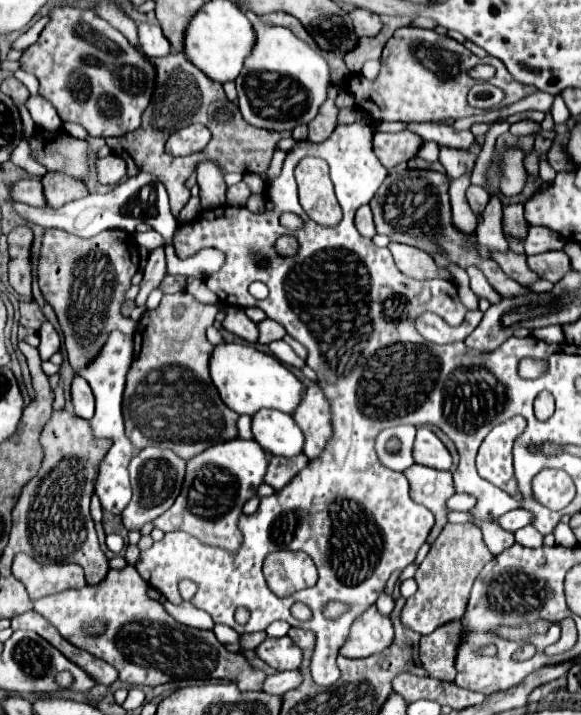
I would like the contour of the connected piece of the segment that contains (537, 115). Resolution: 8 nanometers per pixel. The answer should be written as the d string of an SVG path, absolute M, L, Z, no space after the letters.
M527 111L525 113L517 113L510 117L505 117L505 119L497 119L497 121L509 121L510 124L519 122L521 120L533 120L535 122L541 123L545 118L545 114L540 111Z

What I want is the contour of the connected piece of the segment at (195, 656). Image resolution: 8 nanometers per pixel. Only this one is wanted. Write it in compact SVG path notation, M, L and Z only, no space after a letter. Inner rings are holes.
M127 565L121 571L111 569L107 573L107 577L95 585L95 587L83 587L83 589L67 589L55 595L47 595L41 599L33 601L33 609L39 611L39 615L43 615L69 643L73 643L79 649L85 649L89 653L93 653L95 657L111 663L117 671L119 671L119 679L133 683L133 685L163 685L169 681L181 681L181 679L227 679L233 683L241 685L241 677L247 675L247 691L261 691L263 689L263 681L265 681L265 673L255 669L241 653L229 653L213 635L213 631L199 631L199 629L191 629L185 627L181 623L177 623L159 601L151 599L147 595L149 585L141 579L141 575L137 573L135 567ZM91 623L105 623L105 631L101 635L95 635L95 639L91 639L91 635L83 635L83 627L91 625Z

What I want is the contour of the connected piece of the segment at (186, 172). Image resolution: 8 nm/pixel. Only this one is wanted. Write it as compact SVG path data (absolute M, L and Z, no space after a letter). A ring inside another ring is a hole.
M171 53L161 59L149 59L157 67L157 87L153 93L153 99L149 107L143 113L143 123L137 131L127 133L123 137L109 137L107 145L111 151L125 159L127 163L127 175L133 177L139 171L155 175L167 189L169 201L171 201L171 213L179 217L179 211L189 201L189 189L185 187L187 177L195 171L197 163L201 159L213 159L219 161L225 173L237 171L237 173L267 173L269 163L273 159L273 151L279 139L289 137L289 133L277 133L267 131L259 127L251 127L243 117L235 103L231 103L225 97L223 87L209 79L201 69L193 67L193 63L183 53ZM189 123L203 123L211 131L209 145L187 157L173 157L165 153L165 141L175 129L187 127Z

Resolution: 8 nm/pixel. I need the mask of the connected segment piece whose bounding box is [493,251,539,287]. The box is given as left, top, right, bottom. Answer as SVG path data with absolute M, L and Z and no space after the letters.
M509 251L509 253L505 253L505 255L497 253L493 259L499 263L499 267L501 267L511 279L515 279L517 283L521 283L523 287L529 287L531 283L539 281L539 277L535 275L535 271L531 271L531 269L527 267L525 255L517 255L517 253Z

